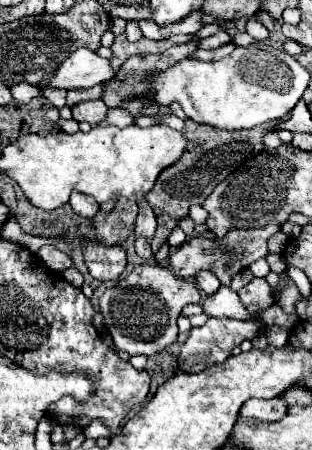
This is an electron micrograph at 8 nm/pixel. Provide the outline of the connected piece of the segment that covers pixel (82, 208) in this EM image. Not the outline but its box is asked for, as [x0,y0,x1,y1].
[70,192,98,218]

